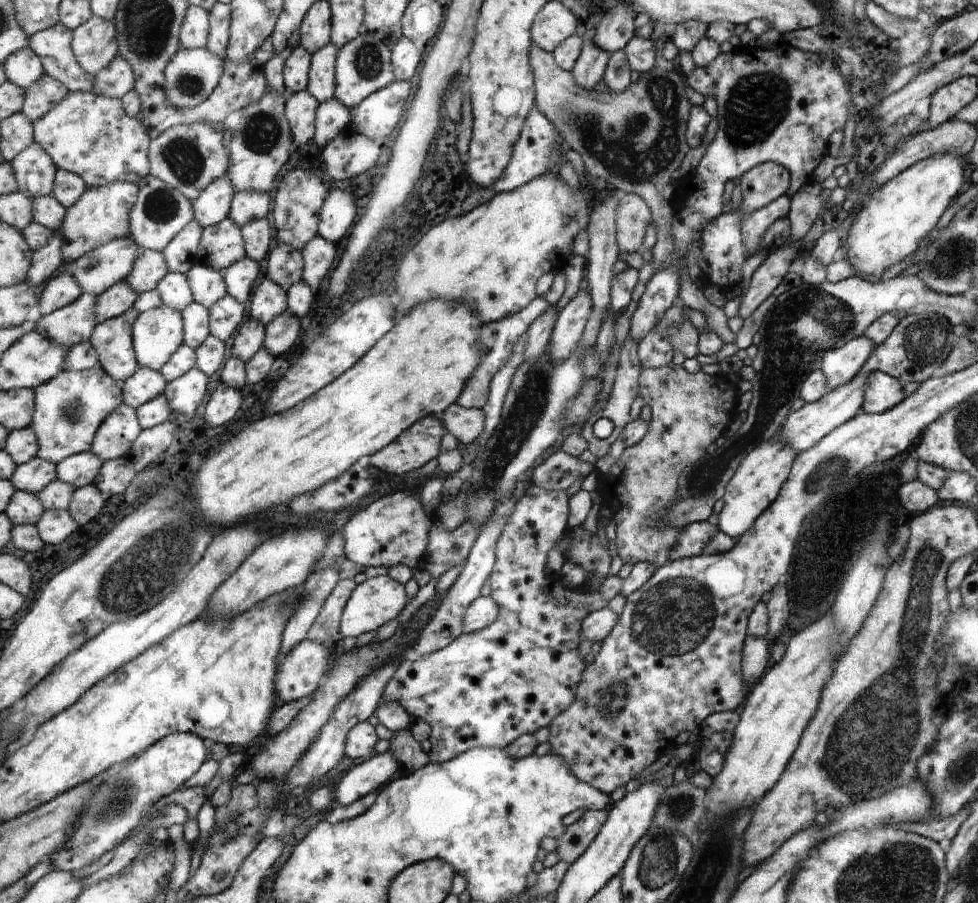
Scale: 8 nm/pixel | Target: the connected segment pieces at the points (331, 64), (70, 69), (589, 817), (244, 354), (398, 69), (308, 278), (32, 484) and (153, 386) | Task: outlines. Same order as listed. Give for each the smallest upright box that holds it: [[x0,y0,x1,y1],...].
[[309,42,340,102],[31,25,96,93],[556,808,609,865],[232,319,265,363],[392,37,422,82],[301,234,336,296],[12,457,58,496],[121,367,168,410]]

